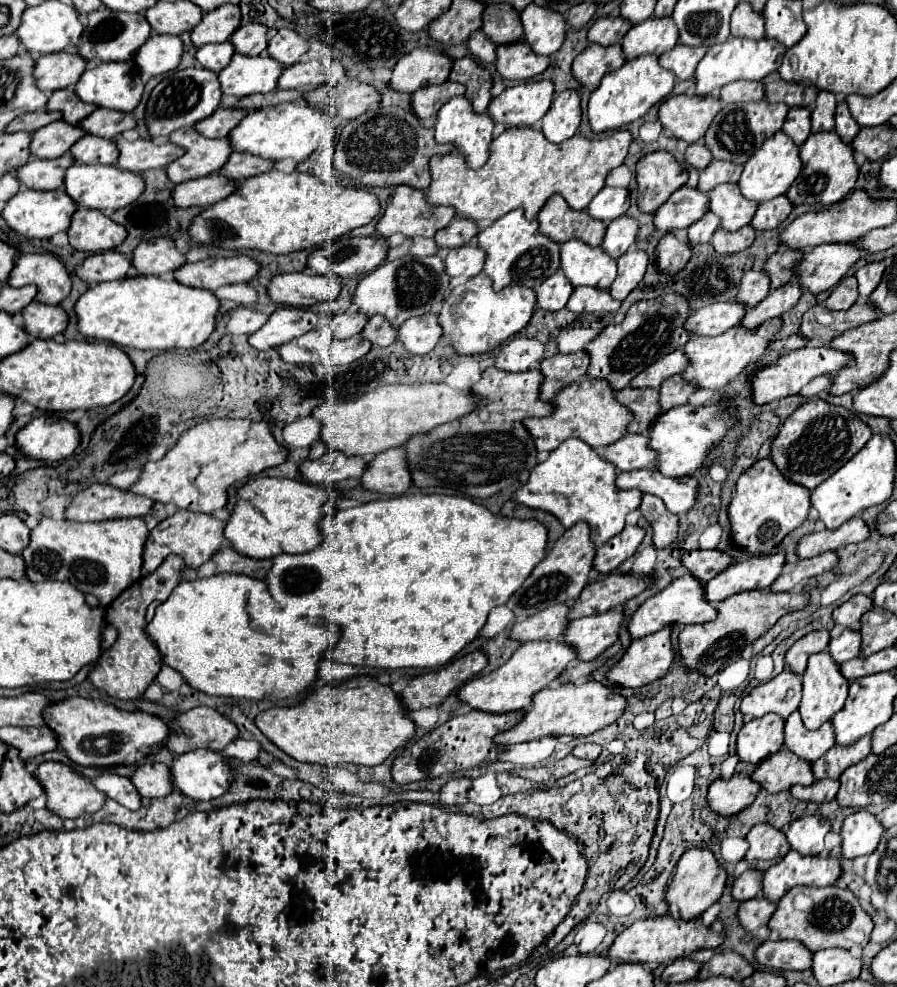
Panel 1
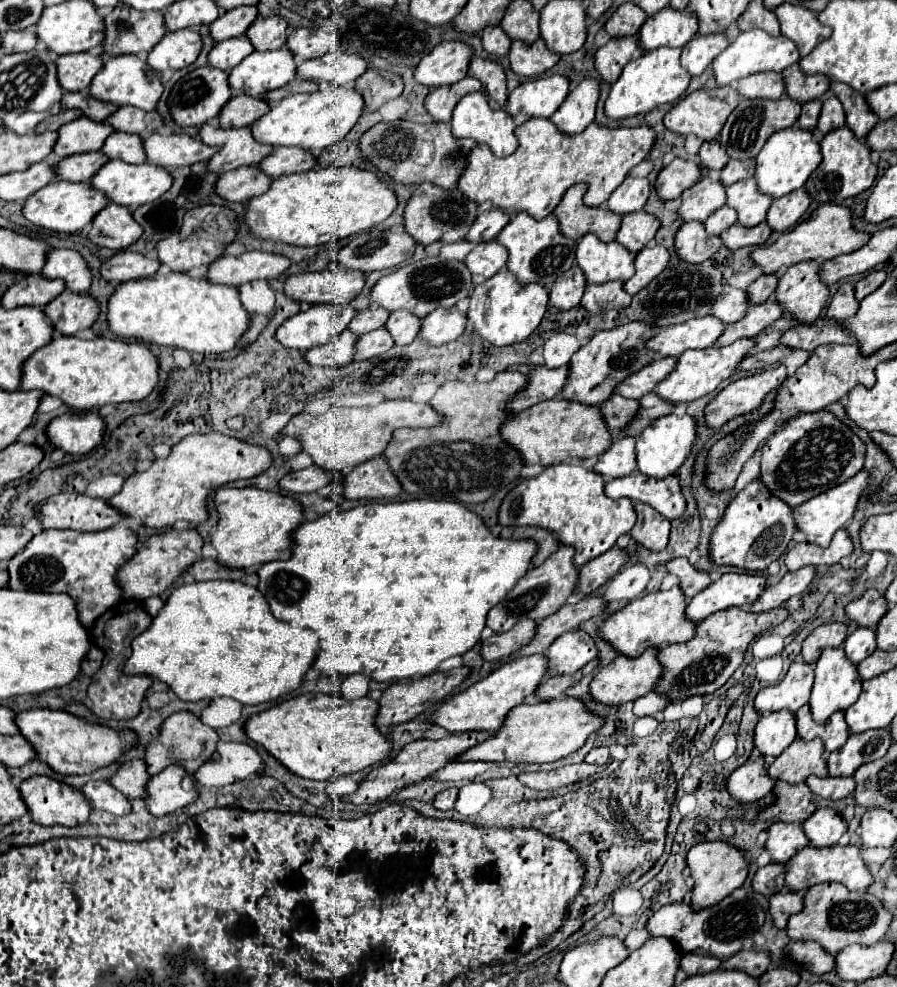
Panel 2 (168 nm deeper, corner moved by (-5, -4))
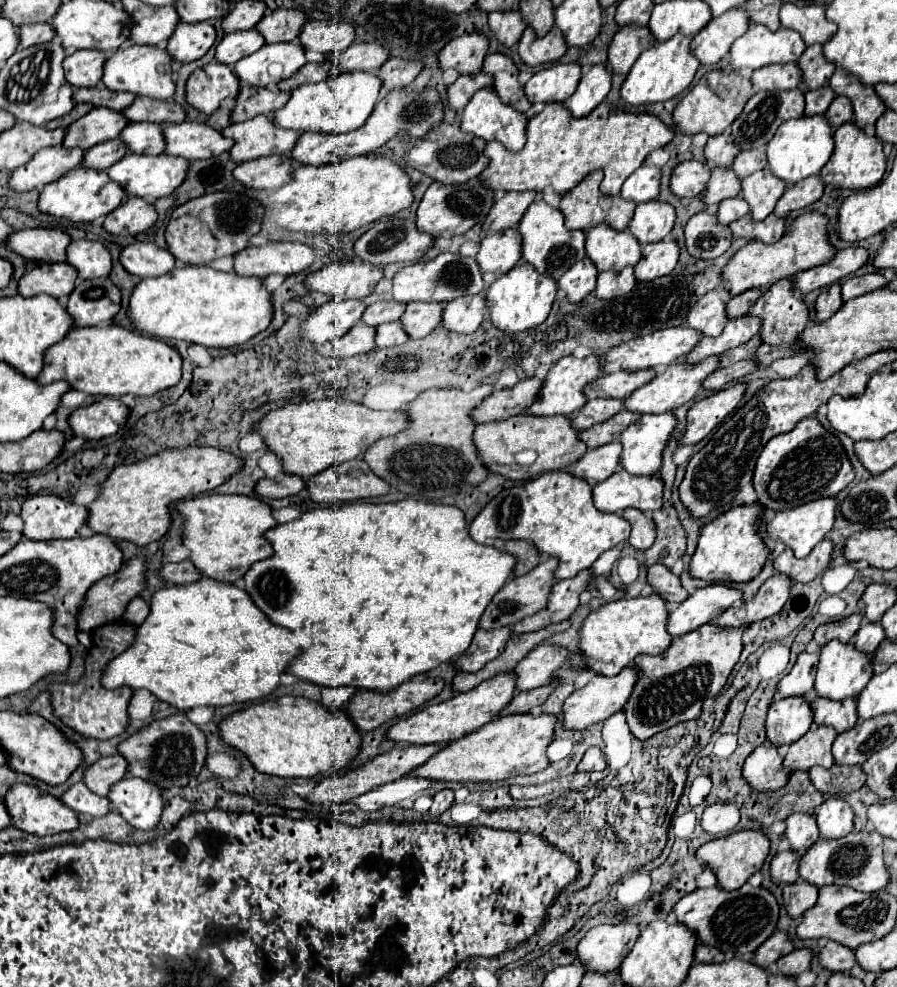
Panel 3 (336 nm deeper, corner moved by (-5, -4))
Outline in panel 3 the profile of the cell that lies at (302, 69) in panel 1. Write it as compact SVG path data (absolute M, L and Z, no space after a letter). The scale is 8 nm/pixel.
M367 42L351 44L339 58L337 58L337 72L351 72L351 70L365 70L377 72L385 60L389 58L389 50L385 46L375 46Z

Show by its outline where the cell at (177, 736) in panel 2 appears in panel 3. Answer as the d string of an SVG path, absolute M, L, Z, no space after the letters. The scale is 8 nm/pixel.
M177 712L163 720L153 720L151 724L139 728L117 746L117 752L127 760L127 776L159 784L165 790L175 786L185 788L199 776L207 758L203 732L193 722L189 722L183 712Z

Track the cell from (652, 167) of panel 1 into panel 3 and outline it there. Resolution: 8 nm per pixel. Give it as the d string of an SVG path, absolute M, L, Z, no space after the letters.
M699 160L681 162L671 176L671 192L679 198L695 198L705 190L705 182L709 182L709 166Z

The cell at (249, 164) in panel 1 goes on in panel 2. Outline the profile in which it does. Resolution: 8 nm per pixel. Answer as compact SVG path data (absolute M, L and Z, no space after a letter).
M273 148L273 152L259 162L259 168L269 178L279 178L283 174L307 172L315 166L315 156L297 148Z

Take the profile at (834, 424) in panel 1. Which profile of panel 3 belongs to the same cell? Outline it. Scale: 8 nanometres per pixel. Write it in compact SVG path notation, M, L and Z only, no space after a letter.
M817 418L801 420L791 432L779 434L767 442L761 456L757 458L753 488L757 492L757 502L773 512L801 506L809 500L829 498L839 494L851 480L855 472L845 456L841 442L827 432Z

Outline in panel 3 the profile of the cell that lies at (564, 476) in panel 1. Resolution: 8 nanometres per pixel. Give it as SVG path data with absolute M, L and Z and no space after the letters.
M545 472L521 486L507 488L499 492L487 506L475 516L475 520L469 524L469 534L475 542L485 544L487 540L527 540L531 542L539 554L547 554L551 558L559 560L559 566L555 570L555 580L573 578L577 572L591 568L591 564L609 548L617 546L619 542L629 538L629 522L621 514L607 514L593 506L593 492L589 482L575 478L571 474L559 474L559 472Z

